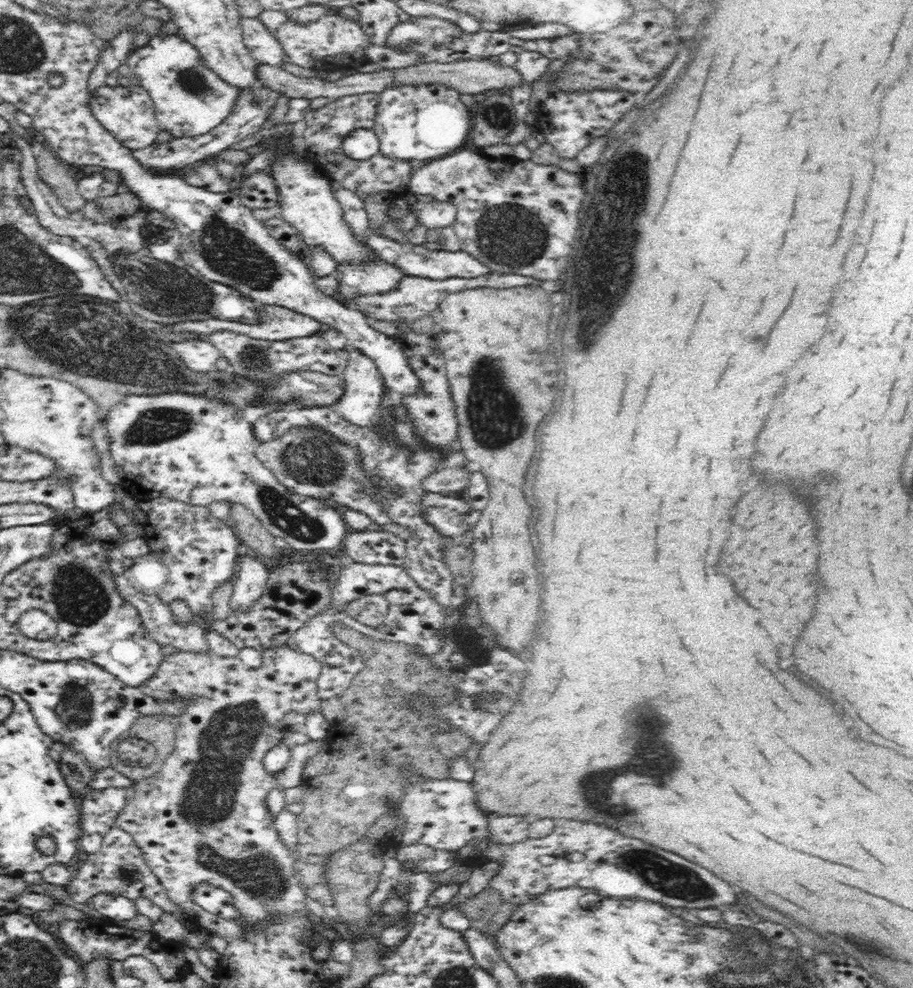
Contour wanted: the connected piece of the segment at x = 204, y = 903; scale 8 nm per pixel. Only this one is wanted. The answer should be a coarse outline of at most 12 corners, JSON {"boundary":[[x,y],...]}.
{"boundary":[[201,883],[191,898],[197,907],[230,921],[239,916],[234,898]]}

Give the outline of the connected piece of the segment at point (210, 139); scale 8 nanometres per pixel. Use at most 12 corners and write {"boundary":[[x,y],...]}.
{"boundary":[[242,91],[230,114],[200,136],[133,150],[154,171],[184,169],[260,130],[278,91]]}

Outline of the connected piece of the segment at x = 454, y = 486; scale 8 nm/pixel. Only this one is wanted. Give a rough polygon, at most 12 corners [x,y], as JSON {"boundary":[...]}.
{"boundary":[[446,468],[420,480],[424,492],[455,495],[466,489],[471,472]]}

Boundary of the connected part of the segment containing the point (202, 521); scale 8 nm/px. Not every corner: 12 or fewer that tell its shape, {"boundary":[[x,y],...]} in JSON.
{"boundary":[[152,499],[143,538],[166,548],[156,596],[212,618],[240,538],[204,505]]}

